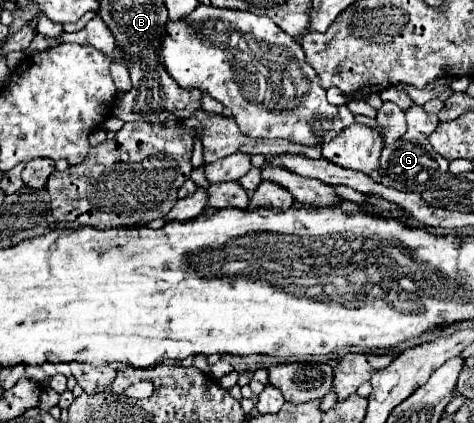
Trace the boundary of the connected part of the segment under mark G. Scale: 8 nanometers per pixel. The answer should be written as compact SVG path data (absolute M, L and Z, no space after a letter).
M412 105L406 109L406 121L408 121L408 131L398 141L392 141L390 145L382 147L378 173L382 177L382 183L394 189L420 193L422 189L426 189L426 185L434 185L436 179L448 171L448 161L440 157L428 143L428 135L438 125L436 115L428 115L420 105Z

